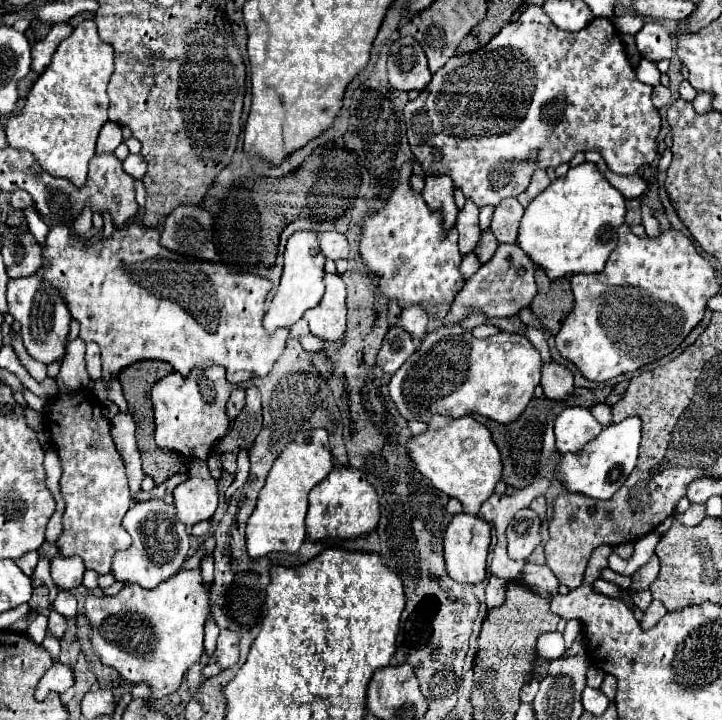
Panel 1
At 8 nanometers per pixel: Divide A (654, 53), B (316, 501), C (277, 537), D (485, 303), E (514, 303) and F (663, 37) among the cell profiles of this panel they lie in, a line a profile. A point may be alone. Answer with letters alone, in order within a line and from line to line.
A F
B
C
D E

